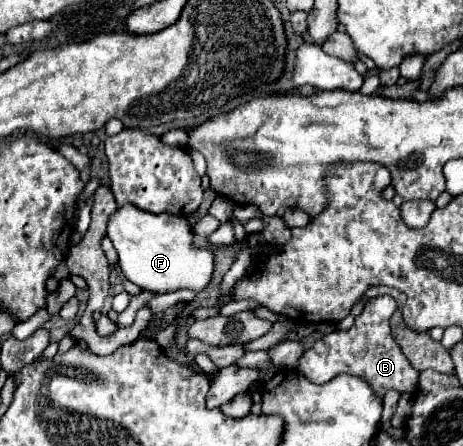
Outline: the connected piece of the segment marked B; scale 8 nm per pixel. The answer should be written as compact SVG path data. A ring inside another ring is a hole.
M378 296L368 300L364 312L356 318L350 330L330 332L328 336L318 340L310 350L304 352L304 356L298 362L298 372L308 376L308 380L316 384L328 382L334 376L346 372L364 378L380 394L386 394L388 390L416 392L418 372L410 366L410 362L402 354L402 348L396 344L390 332L388 320L394 310L396 310L396 302L390 296Z

